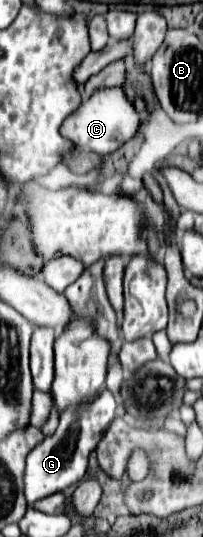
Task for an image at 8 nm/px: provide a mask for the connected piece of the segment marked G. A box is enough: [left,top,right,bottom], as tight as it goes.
[24,387,116,505]

